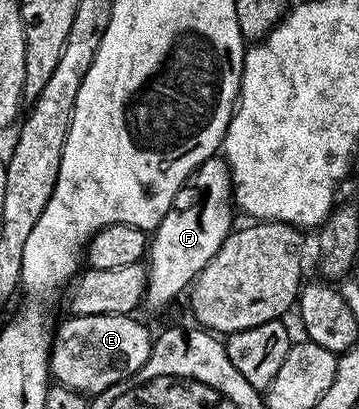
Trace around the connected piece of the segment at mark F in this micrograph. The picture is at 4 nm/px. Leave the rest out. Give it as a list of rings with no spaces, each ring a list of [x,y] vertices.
[[[225,158],[205,159],[194,170],[188,183],[191,203],[187,207],[171,207],[160,225],[154,228],[148,243],[144,303],[154,311],[164,310],[181,291],[183,294],[189,288],[194,278],[204,269],[204,265],[208,265],[208,261],[216,257],[220,245],[224,245],[232,230],[232,188],[230,169]]]

